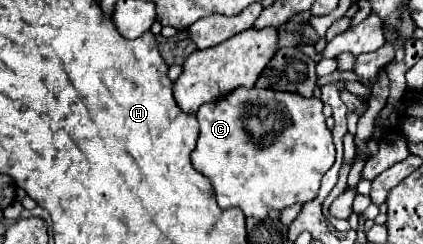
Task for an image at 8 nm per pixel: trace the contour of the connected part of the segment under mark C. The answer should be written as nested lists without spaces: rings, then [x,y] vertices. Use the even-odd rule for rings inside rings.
[[[238,87],[236,91],[232,91],[230,95],[216,99],[216,101],[208,101],[204,103],[198,113],[198,123],[200,123],[200,135],[198,135],[198,143],[194,147],[194,151],[190,153],[192,157],[192,165],[210,179],[214,191],[216,191],[216,201],[222,209],[242,209],[246,217],[254,217],[254,219],[266,219],[268,213],[272,209],[286,209],[294,203],[306,203],[312,201],[318,195],[320,189],[320,181],[324,177],[324,173],[332,167],[334,163],[334,143],[332,143],[332,131],[326,127],[326,119],[322,113],[322,101],[316,97],[302,97],[302,95],[294,95],[288,91],[272,91],[272,89],[260,89],[260,87]],[[248,97],[258,97],[258,105],[272,105],[272,103],[280,103],[282,105],[282,113],[290,119],[290,125],[284,127],[274,141],[264,147],[264,145],[256,145],[250,137],[250,133],[244,127],[244,119],[246,119],[246,107],[248,107]]]

